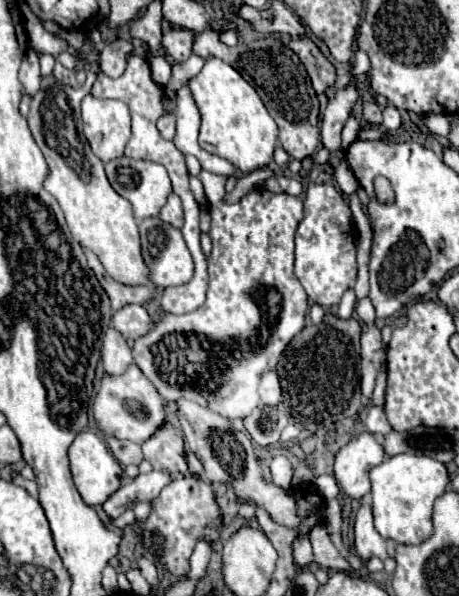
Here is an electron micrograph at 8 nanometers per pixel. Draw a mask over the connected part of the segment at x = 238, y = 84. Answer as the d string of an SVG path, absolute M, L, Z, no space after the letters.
M208 58L202 72L190 80L190 90L202 116L200 144L210 146L216 156L230 160L242 174L268 166L278 140L278 126L256 90L230 64L220 58Z

